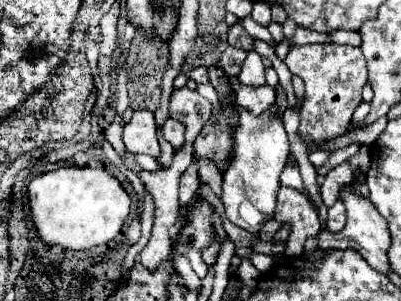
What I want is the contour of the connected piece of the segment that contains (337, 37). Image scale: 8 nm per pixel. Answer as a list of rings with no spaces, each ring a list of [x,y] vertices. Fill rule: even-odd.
[[[333,32],[331,34],[331,42],[335,44],[351,44],[351,46],[361,46],[361,38],[359,38],[359,32]]]

